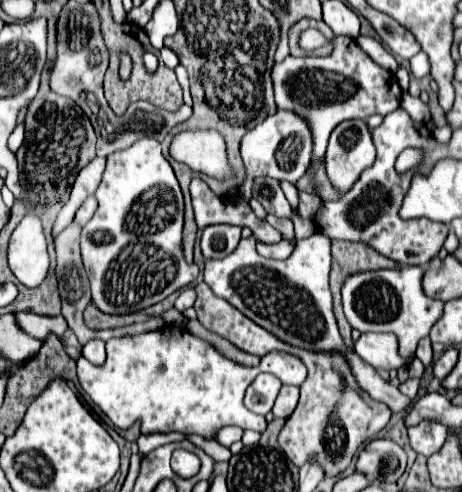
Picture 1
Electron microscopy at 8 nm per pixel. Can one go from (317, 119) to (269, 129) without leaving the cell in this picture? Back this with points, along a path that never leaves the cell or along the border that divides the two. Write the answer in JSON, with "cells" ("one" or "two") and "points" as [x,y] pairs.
{"cells":"two","points":[[277,109],[289,110],[289,113],[297,115],[297,117],[300,117],[308,125],[309,133],[312,135],[312,155],[310,165],[307,170]]}

